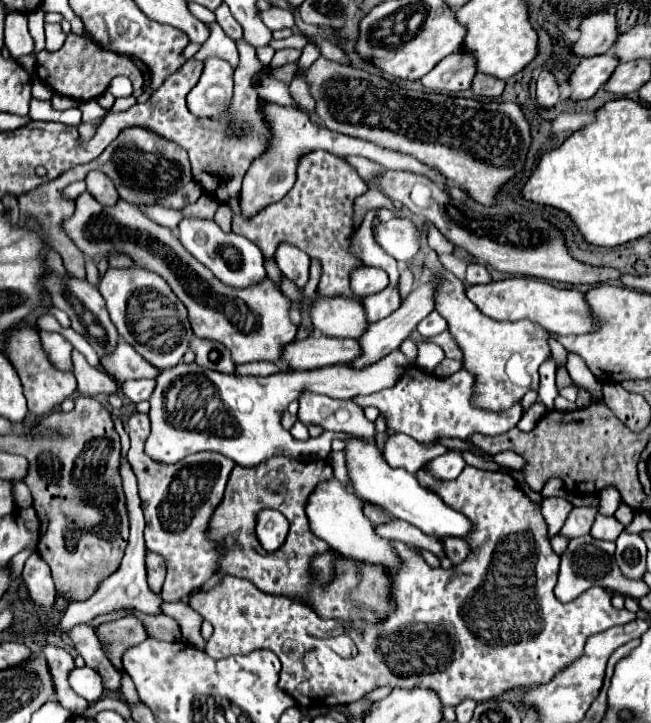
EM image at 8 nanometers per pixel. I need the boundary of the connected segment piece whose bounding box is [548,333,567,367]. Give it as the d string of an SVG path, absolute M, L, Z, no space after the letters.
M550 333L548 340L551 354L555 360L556 367L559 365L566 365L567 363L567 351L565 348L555 339L554 335Z

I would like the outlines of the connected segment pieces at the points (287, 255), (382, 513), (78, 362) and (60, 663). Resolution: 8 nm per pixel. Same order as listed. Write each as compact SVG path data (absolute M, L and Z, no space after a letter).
M281 245L277 249L277 253L275 253L275 261L277 261L281 273L289 281L293 281L299 289L305 289L305 285L309 281L309 265L311 265L311 261L303 251L299 251L293 245Z
M361 499L361 501L363 501L363 513L371 521L371 525L377 527L377 525L385 525L385 523L393 521L393 517L389 517L389 513L385 509L381 509L381 505L375 505L365 499Z
M73 351L73 367L77 377L77 393L95 397L95 395L111 395L119 390L117 381L103 369L91 367L79 351Z
M45 645L43 653L45 653L45 661L49 665L53 687L55 689L71 689L67 683L67 673L75 667L73 657L65 649L55 647L55 645Z

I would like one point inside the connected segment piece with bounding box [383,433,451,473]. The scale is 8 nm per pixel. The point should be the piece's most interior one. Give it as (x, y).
(401, 450)

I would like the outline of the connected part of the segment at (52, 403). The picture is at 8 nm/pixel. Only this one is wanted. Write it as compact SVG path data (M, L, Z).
M23 327L23 329L15 329L11 333L11 337L5 343L5 355L9 357L9 361L15 365L21 383L23 383L23 393L27 397L27 405L29 411L35 417L41 417L45 413L49 413L53 407L61 405L67 397L71 397L75 393L75 381L73 381L73 373L65 373L59 369L53 369L49 359L45 357L41 345L39 345L39 335L35 329L31 327Z

